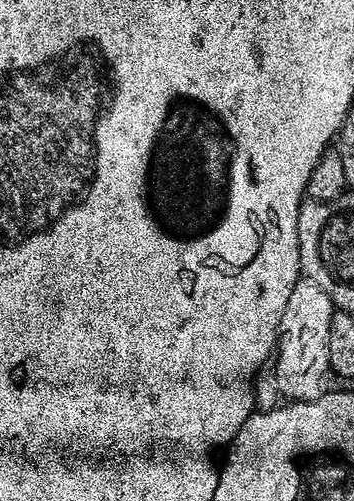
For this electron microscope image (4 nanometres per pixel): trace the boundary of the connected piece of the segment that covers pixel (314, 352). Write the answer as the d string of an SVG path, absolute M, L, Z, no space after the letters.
M304 277L297 280L291 297L287 297L287 309L277 330L277 344L257 373L255 403L258 408L276 407L286 401L306 403L318 399L326 386L325 375L330 374L327 337L331 335L331 317L335 308L331 297Z

